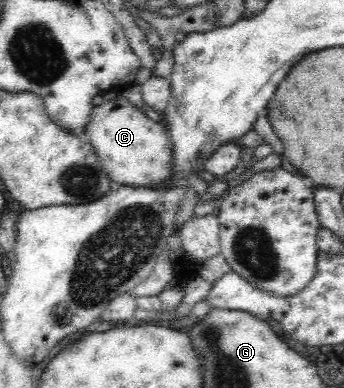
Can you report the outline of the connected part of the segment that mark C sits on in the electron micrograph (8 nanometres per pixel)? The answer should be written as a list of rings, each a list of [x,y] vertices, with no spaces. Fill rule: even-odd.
[[[120,95],[93,106],[83,133],[89,138],[112,184],[167,186],[171,178],[171,140],[167,129],[162,121],[152,121],[138,111],[127,98]]]

